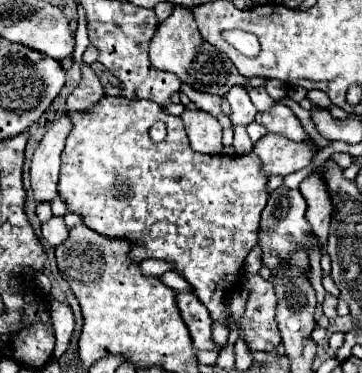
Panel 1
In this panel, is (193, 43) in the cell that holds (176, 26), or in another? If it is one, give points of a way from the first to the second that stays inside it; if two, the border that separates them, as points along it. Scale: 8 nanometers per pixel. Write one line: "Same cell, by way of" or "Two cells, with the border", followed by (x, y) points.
Same cell, by way of (185, 37)

